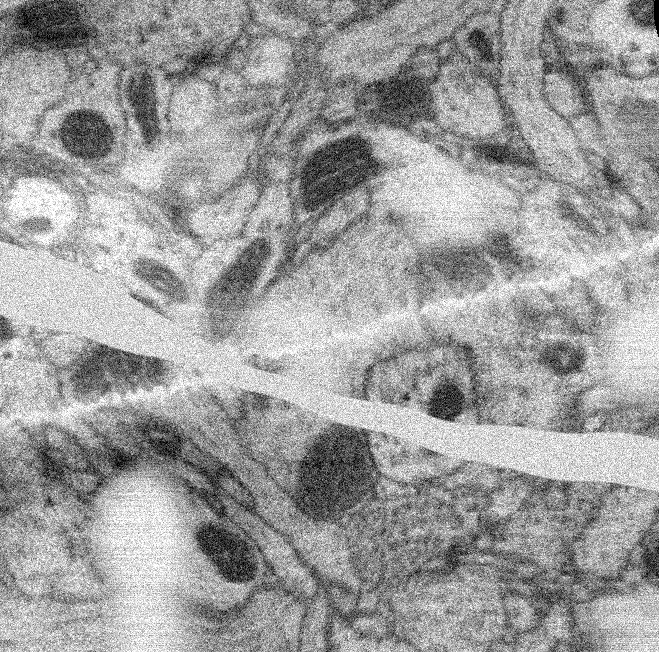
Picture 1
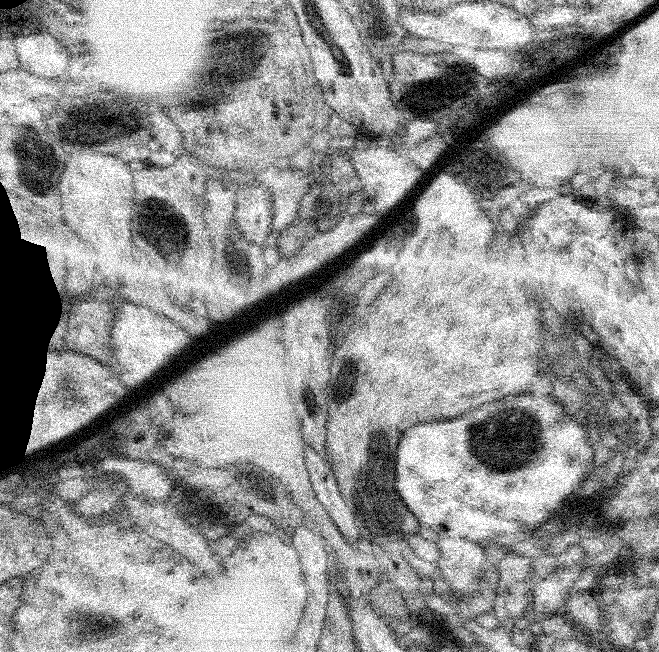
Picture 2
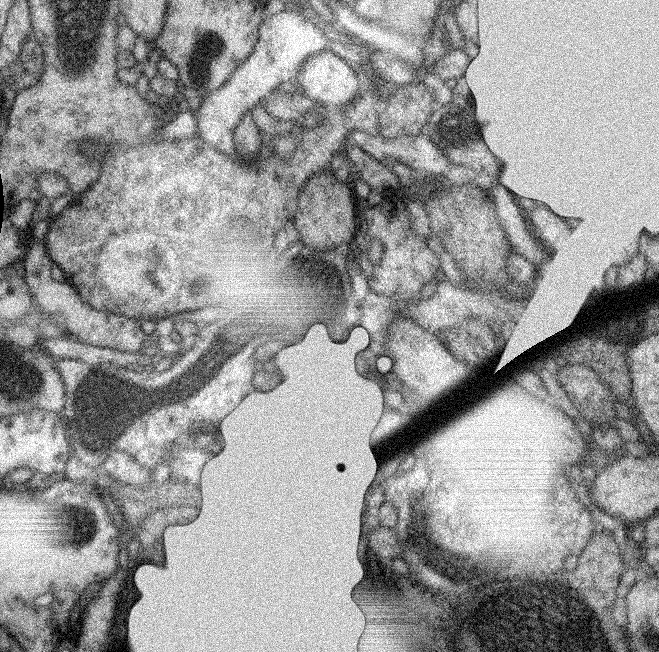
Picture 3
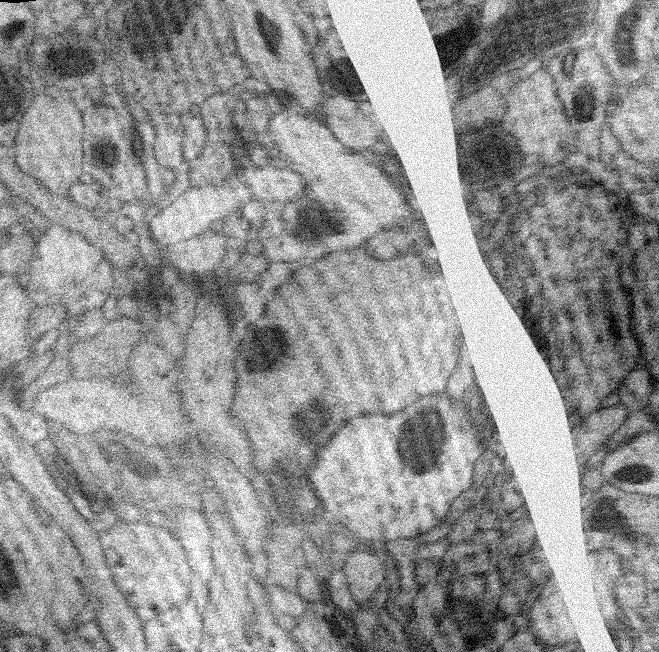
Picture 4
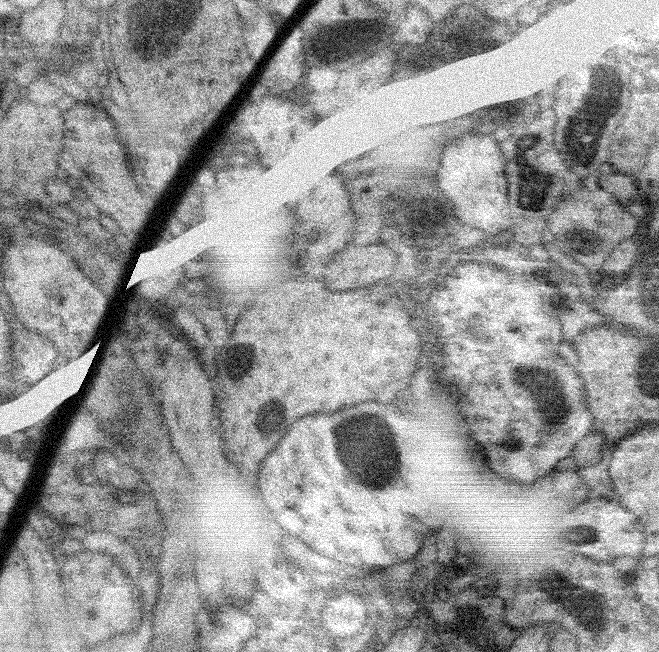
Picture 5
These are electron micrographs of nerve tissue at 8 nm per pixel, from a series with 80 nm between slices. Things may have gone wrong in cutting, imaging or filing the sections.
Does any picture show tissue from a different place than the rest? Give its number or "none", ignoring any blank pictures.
3

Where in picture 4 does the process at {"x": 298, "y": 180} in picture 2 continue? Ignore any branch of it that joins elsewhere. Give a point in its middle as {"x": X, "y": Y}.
{"x": 195, "y": 130}

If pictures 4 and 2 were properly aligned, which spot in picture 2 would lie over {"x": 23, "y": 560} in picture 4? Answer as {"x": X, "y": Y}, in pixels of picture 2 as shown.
{"x": 148, "y": 611}

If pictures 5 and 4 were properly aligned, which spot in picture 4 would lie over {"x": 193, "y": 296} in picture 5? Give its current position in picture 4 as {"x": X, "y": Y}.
{"x": 228, "y": 274}

